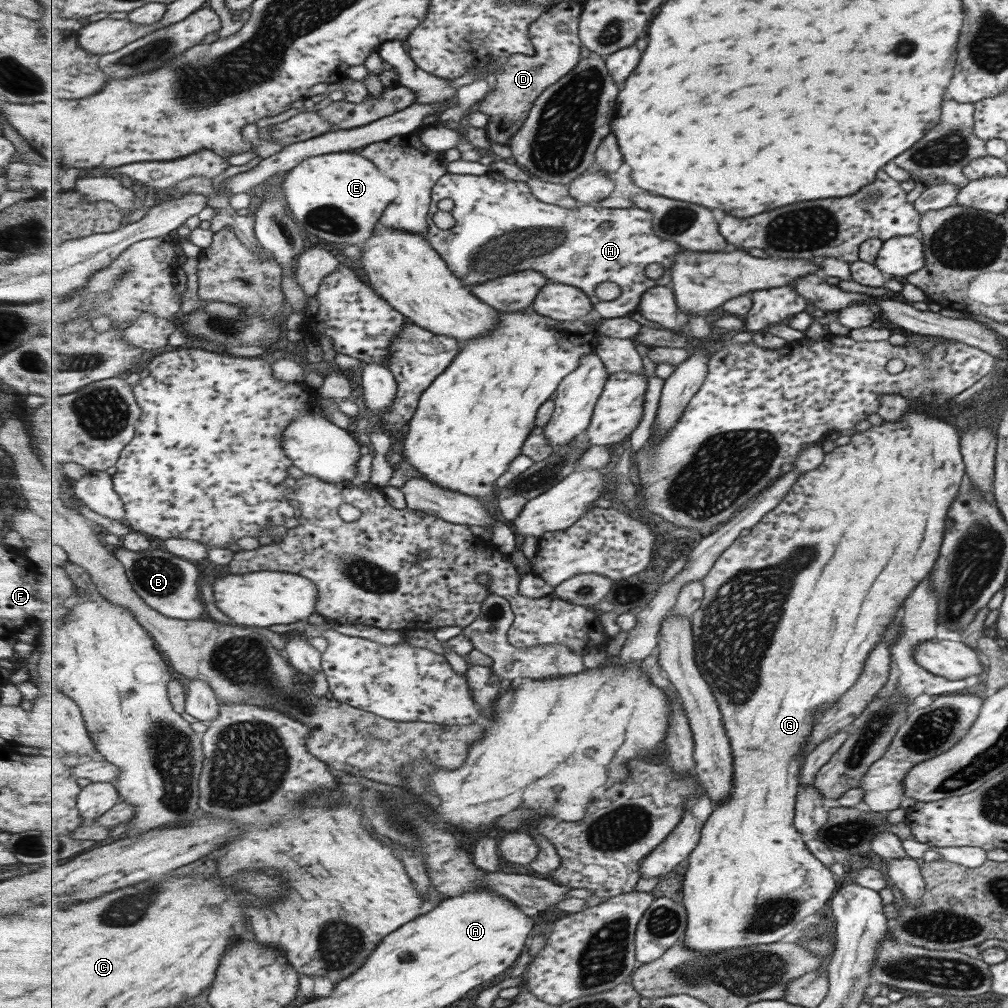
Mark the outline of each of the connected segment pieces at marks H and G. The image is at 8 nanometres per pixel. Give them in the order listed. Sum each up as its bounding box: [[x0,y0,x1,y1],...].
[[426,171,687,319],[681,410,965,955]]

